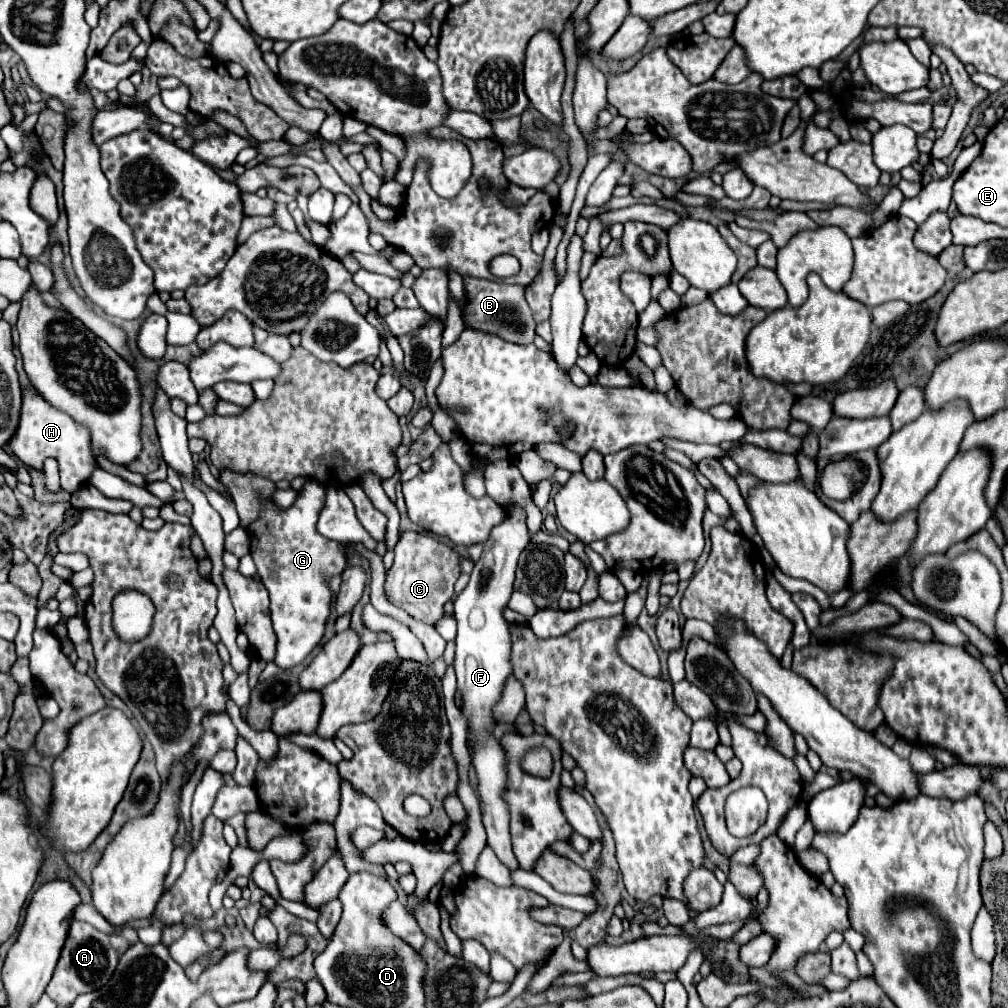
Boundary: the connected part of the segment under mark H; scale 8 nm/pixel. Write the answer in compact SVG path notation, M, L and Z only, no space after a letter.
M21 386L23 400L21 400L21 412L19 412L19 424L15 434L5 444L25 466L43 472L43 462L47 458L55 458L59 464L59 476L61 476L61 488L69 494L77 492L81 486L89 482L89 476L97 468L93 448L91 448L91 432L77 420L73 420L69 414L59 412L53 408L33 386Z

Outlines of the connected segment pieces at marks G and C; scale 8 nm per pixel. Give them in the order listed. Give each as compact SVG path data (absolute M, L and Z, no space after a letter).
M307 480L291 508L277 510L271 500L261 502L259 520L247 528L257 574L271 598L271 620L277 634L277 652L273 662L283 670L301 664L323 638L333 600L333 592L327 588L325 580L345 570L345 550L341 542L327 540L315 530L325 494L326 486Z
M405 532L401 534L397 546L395 546L395 562L393 566L387 570L387 580L385 580L385 596L389 602L393 602L397 608L403 608L411 618L435 626L439 618L443 618L443 606L445 602L451 600L453 596L453 586L455 580L461 574L461 554L453 548L449 548L447 544L439 542L437 538L423 534L419 536L417 532Z

